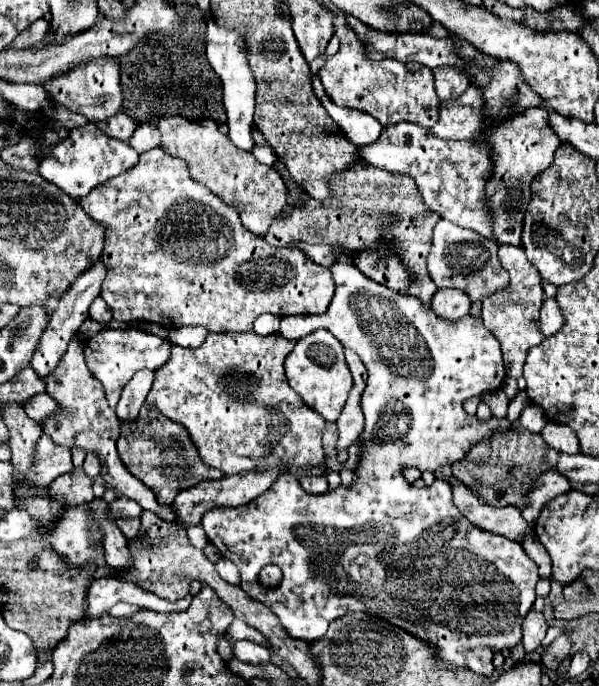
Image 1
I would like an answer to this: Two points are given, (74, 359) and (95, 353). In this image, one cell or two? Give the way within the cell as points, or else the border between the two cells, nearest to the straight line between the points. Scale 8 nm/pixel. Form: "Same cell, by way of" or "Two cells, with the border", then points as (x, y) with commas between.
Two cells, with the border (84, 340), (83, 352), (88, 371), (103, 385), (109, 406), (115, 408)

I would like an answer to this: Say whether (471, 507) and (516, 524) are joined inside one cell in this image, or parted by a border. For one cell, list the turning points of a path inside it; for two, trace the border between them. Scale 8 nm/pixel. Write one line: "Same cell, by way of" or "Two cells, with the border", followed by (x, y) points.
Same cell, by way of (493, 515)

